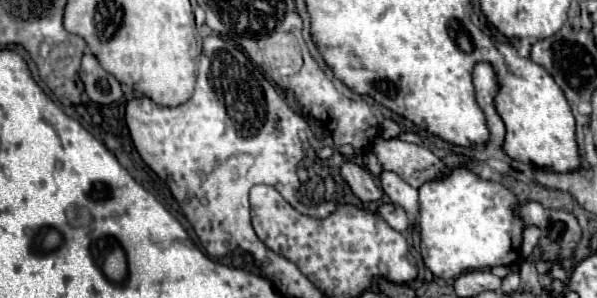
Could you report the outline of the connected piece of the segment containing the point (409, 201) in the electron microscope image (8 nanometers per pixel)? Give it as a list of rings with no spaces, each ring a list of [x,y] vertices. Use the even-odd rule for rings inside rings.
[[[381,171],[379,175],[381,181],[381,189],[385,191],[385,195],[399,207],[403,207],[409,215],[417,215],[419,211],[419,203],[417,203],[417,189],[411,187],[409,183],[405,183],[397,173],[393,171]]]

